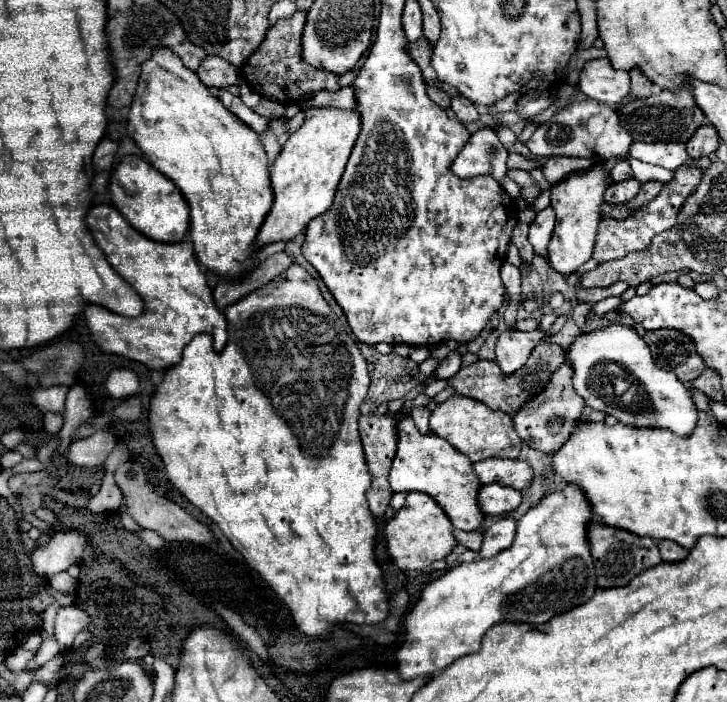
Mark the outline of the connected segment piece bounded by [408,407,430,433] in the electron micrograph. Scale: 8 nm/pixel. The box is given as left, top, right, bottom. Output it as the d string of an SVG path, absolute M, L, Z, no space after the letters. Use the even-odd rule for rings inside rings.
M418 407L418 409L410 409L408 413L414 417L416 427L418 427L422 433L428 433L428 431L430 431L430 427L428 427L428 415L430 415L430 413L428 413L426 409Z

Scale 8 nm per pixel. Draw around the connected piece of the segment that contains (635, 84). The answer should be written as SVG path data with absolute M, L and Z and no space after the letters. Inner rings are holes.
M638 67L630 69L630 77L632 77L632 91L630 93L636 99L644 99L644 97L652 95L652 81Z

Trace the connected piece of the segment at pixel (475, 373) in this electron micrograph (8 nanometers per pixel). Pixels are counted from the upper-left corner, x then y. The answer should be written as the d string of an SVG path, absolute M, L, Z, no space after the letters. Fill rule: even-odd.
M542 341L534 347L534 353L528 357L526 367L518 369L510 375L502 373L502 369L498 369L496 365L490 367L490 363L482 363L482 371L480 369L460 369L454 377L450 379L438 379L438 377L430 377L424 395L434 397L440 391L444 391L446 387L452 387L458 395L468 395L474 397L478 401L482 401L484 405L488 405L494 411L506 411L506 413L516 413L528 399L532 393L540 393L546 387L546 381L552 377L554 369L558 369L558 365L564 363L564 349L560 349L558 345L550 343L550 341Z

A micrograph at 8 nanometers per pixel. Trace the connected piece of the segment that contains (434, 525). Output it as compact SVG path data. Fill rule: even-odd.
M410 491L406 495L404 507L392 519L386 519L384 525L386 549L392 557L392 563L398 569L424 569L432 561L444 559L456 547L456 539L448 521L450 519L446 513L442 513L442 509L438 509L438 503L432 497Z

